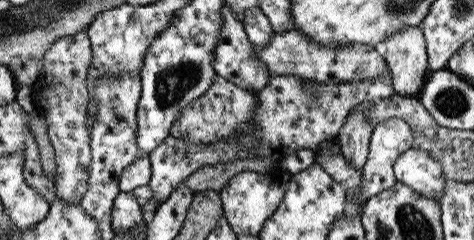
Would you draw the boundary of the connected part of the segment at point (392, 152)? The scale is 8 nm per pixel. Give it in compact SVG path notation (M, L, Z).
M392 117L382 120L382 122L379 122L379 125L373 128L369 142L369 155L362 168L363 182L361 185L363 188L361 188L361 194L358 195L358 204L360 206L366 206L366 201L380 195L382 191L387 191L395 186L396 182L398 182L394 171L396 159L413 147L414 132L409 124L401 118Z

